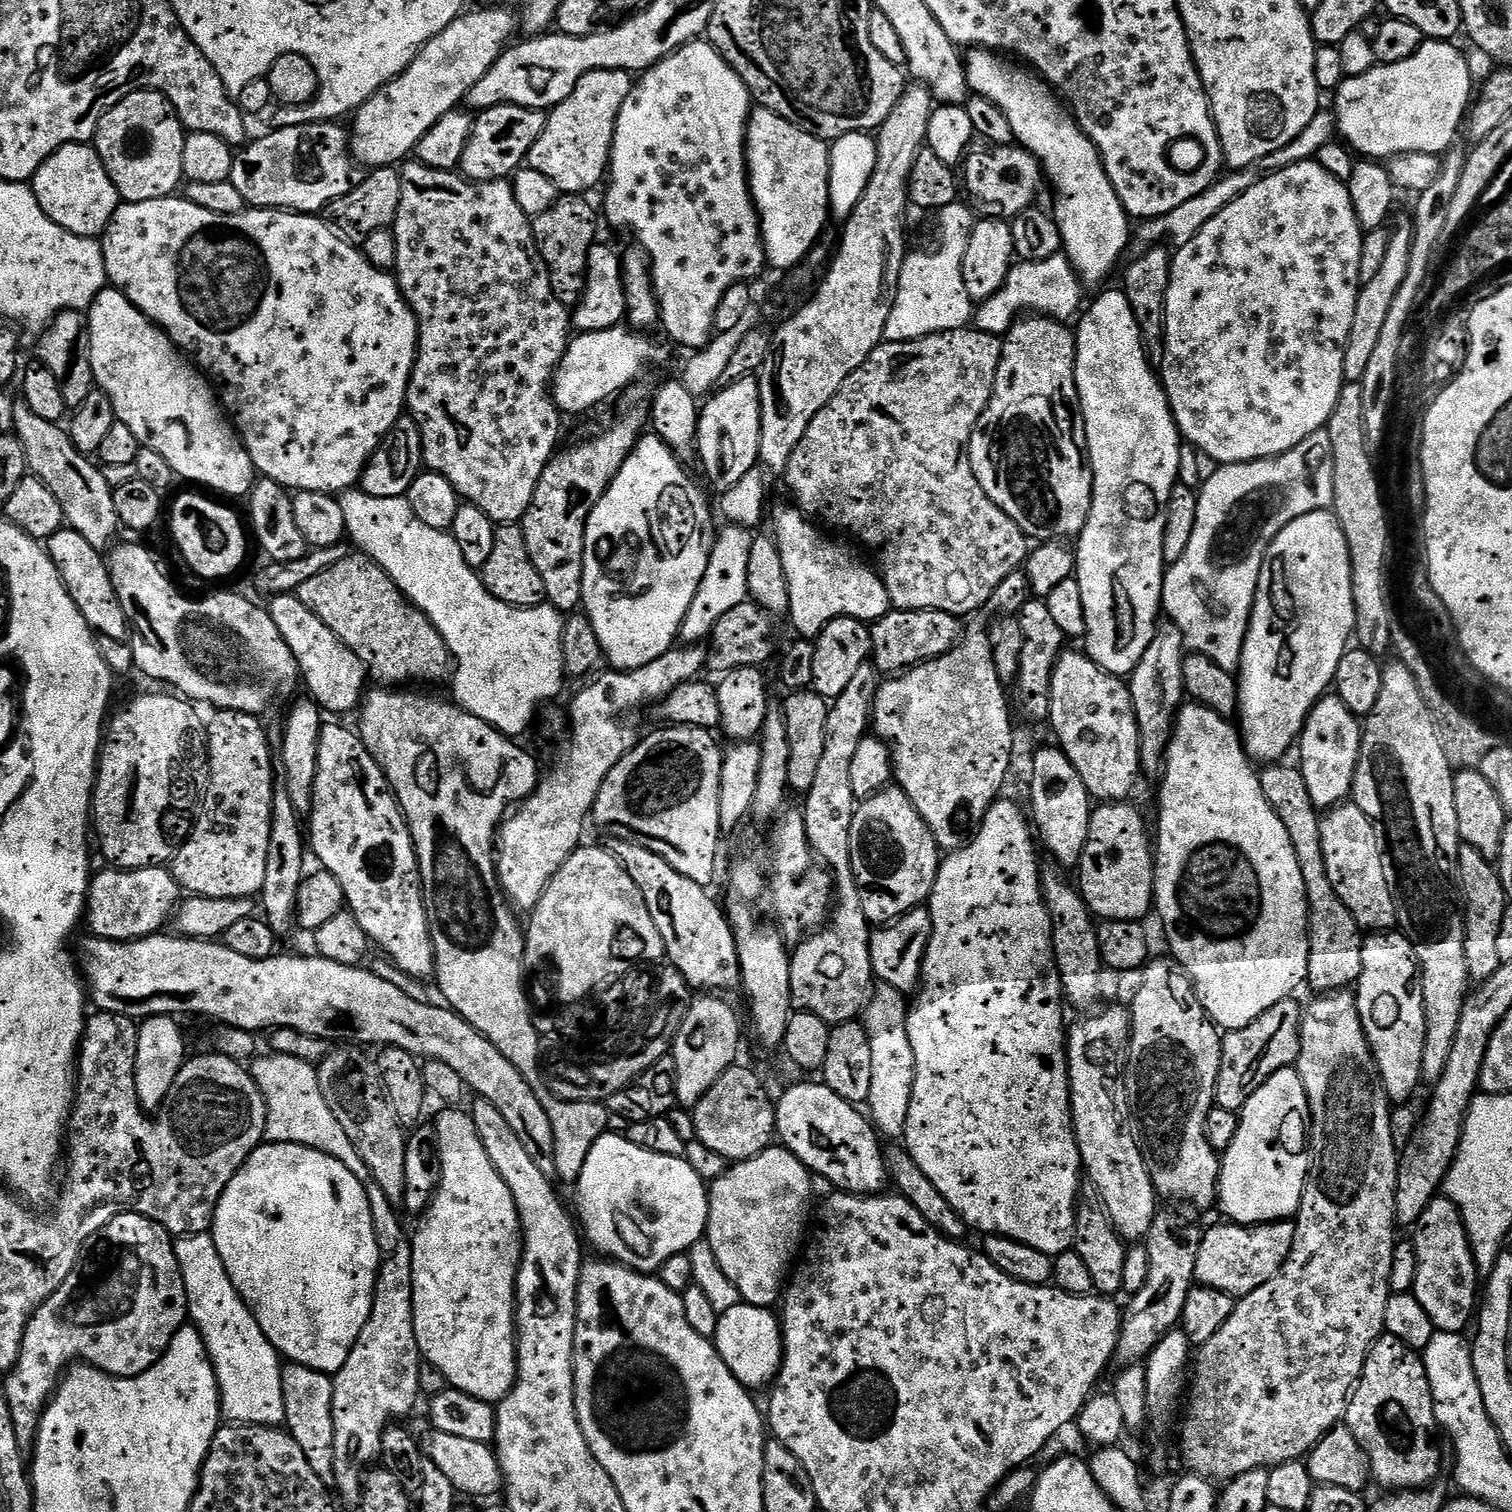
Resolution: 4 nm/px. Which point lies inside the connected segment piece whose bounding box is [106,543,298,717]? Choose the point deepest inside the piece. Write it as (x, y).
(225, 651)

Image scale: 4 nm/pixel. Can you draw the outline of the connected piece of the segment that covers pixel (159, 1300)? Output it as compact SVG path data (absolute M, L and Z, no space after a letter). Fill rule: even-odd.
M133 1212L115 1216L85 1242L66 1282L62 1282L60 1289L32 1315L22 1338L20 1360L3 1377L2 1395L8 1403L14 1434L21 1449L28 1450L35 1445L40 1415L48 1407L65 1369L83 1362L109 1376L140 1376L160 1363L174 1334L185 1327L188 1319L188 1295L174 1254L173 1237L160 1224Z

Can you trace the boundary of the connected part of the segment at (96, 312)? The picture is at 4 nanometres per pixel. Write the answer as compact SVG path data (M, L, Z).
M105 286L87 309L86 344L92 347L87 363L92 369L93 381L99 391L112 399L117 421L130 426L140 445L162 454L181 481L193 480L228 496L244 498L251 493L252 485L258 479L257 470L208 377L198 371L195 363L186 359L185 353L173 344L162 328L143 316L117 288Z

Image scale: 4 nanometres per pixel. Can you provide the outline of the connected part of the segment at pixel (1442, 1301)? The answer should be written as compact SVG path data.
M1437 1198L1426 1206L1422 1218L1414 1226L1414 1243L1418 1254L1418 1274L1414 1278L1412 1292L1422 1302L1426 1314L1430 1314L1430 1322L1438 1332L1465 1331L1467 1324L1473 1323L1478 1312L1478 1297L1482 1292L1482 1276L1476 1267L1476 1260L1472 1257L1472 1247L1468 1241L1468 1232L1464 1229L1464 1219L1456 1209L1456 1203L1447 1198Z

